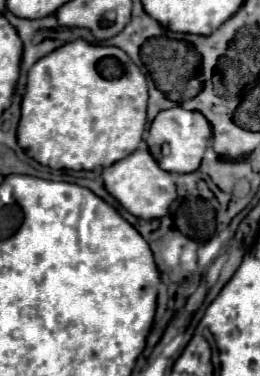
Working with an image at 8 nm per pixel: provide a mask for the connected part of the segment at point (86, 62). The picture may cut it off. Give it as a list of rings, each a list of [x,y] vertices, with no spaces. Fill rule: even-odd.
[[[82,39],[62,45],[50,55],[42,57],[28,71],[28,85],[21,102],[21,116],[17,128],[17,140],[20,147],[38,163],[52,169],[96,169],[108,167],[132,151],[136,151],[142,141],[146,127],[146,103],[148,103],[148,85],[140,69],[132,59],[118,47],[100,47],[90,45]],[[112,57],[122,65],[122,75],[116,79],[104,79],[98,73],[98,61]]]

